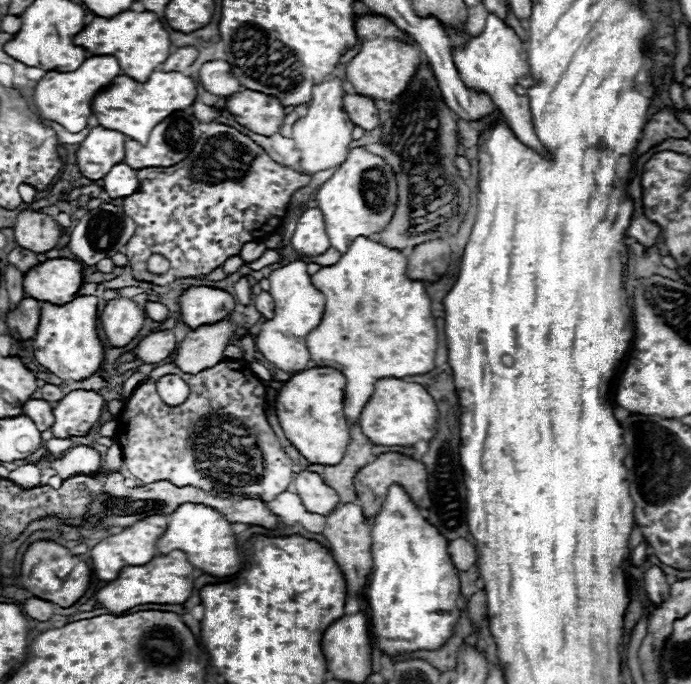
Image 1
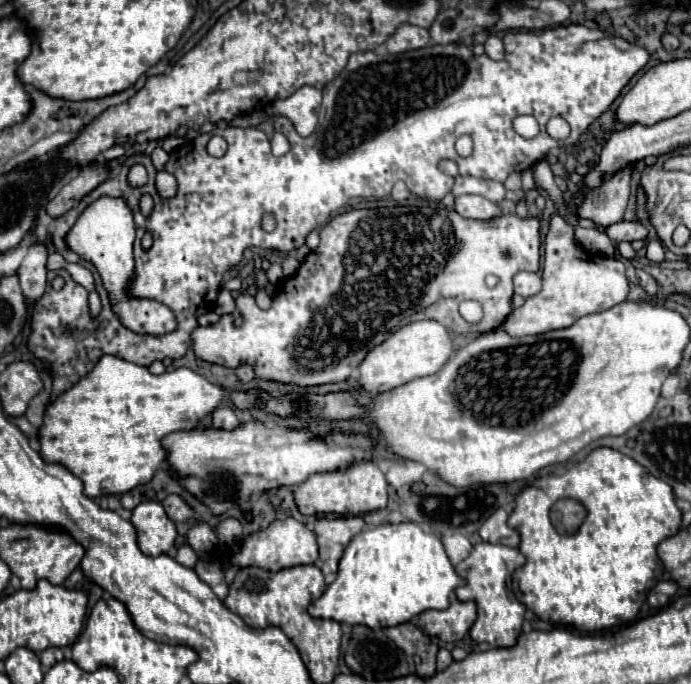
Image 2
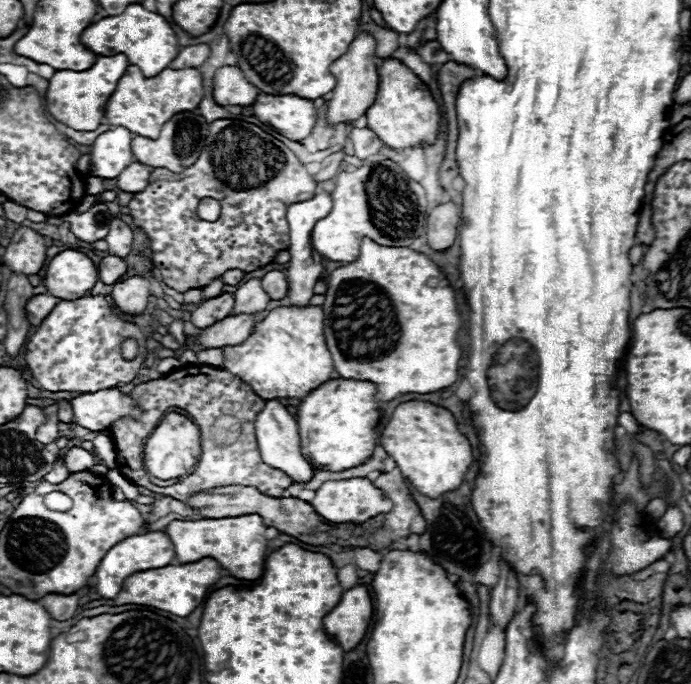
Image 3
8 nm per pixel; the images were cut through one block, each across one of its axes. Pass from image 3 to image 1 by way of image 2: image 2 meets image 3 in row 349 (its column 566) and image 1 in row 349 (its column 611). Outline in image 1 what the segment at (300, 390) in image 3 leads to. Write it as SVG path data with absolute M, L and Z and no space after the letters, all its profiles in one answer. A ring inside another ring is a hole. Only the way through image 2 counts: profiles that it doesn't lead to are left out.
M294 260L278 270L274 270L270 276L270 296L276 300L276 312L270 320L266 320L260 326L260 332L256 336L256 348L262 352L264 360L276 366L282 372L296 374L308 368L310 352L306 348L306 336L320 324L324 314L324 294L314 288L310 274L306 272L306 264L300 260Z

